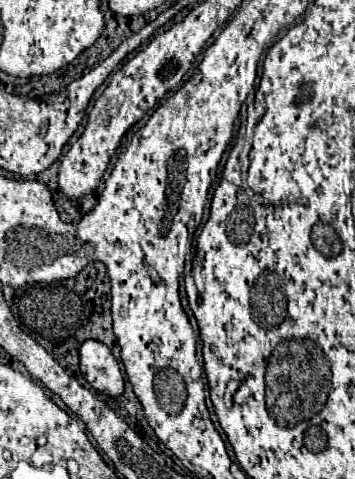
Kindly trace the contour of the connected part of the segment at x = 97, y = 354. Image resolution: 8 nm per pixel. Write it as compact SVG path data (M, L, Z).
M88 339L80 347L80 373L92 389L98 393L118 397L124 391L124 379L120 365L110 349L94 339Z

